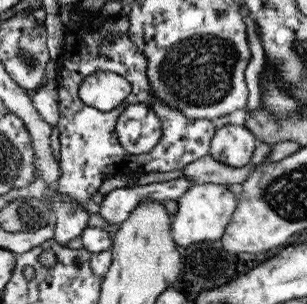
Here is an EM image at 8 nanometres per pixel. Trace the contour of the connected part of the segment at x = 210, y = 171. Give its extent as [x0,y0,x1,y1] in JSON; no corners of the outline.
[179,154,256,185]

